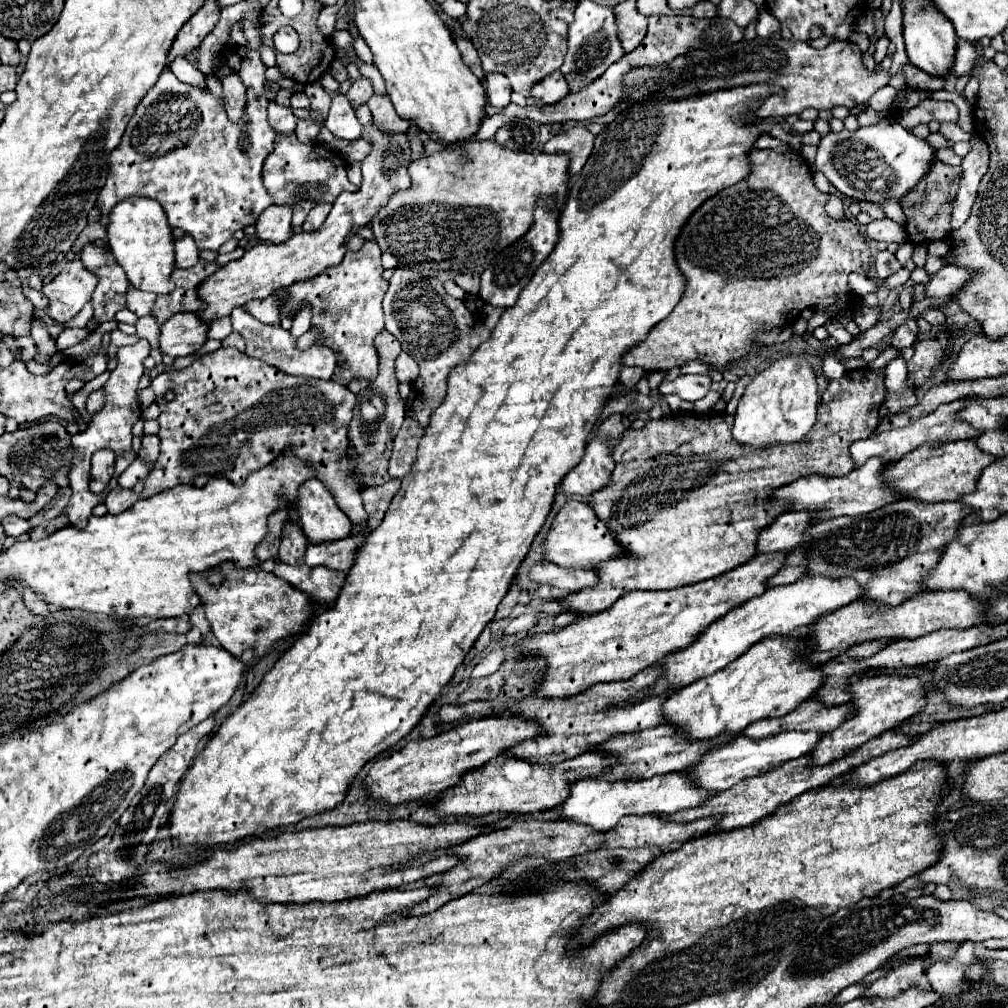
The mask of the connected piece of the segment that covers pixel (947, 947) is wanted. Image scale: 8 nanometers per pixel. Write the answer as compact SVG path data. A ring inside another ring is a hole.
M949 941L949 943L931 943L929 945L929 951L925 953L925 971L933 965L933 963L937 963L937 961L941 961L941 959L951 959L953 955L955 955L955 951L957 951L957 943L955 941Z

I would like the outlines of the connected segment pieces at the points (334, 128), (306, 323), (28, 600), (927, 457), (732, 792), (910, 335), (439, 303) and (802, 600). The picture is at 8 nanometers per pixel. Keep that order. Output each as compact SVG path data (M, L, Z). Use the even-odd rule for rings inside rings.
M345 95L333 97L333 105L331 105L329 117L325 121L325 127L339 139L355 141L361 137L361 125L355 117L355 111L347 103Z
M305 307L305 309L301 309L297 315L295 315L295 319L293 319L293 327L289 329L295 337L301 337L305 331L309 331L309 327L311 327L311 311Z
M25 589L25 605L27 605L27 609L33 613L33 615L37 615L37 617L41 617L41 619L47 619L49 615L51 615L51 609L49 609L49 605L39 597L39 595L35 595L33 591L29 591L29 589Z
M959 439L959 441L943 441L941 445L923 445L917 451L905 455L901 461L893 463L883 475L889 485L897 487L899 491L907 493L917 501L959 501L963 495L975 491L975 483L985 467L989 467L997 457L979 451L973 439Z
M885 731L883 735L871 739L869 743L865 743L861 749L857 749L853 755L849 757L843 757L835 763L829 763L829 765L811 765L811 759L809 755L805 755L803 759L795 759L793 763L785 763L783 767L777 767L775 771L769 771L767 775L757 775L757 777L751 777L751 779L745 779L743 783L737 783L735 787L711 797L703 807L697 807L697 809L691 809L691 811L679 811L671 817L683 817L683 821L695 821L695 819L703 819L703 817L715 817L719 815L719 823L717 827L721 831L731 831L731 829L739 829L739 827L747 827L751 823L757 823L759 819L767 817L767 815L773 815L775 809L779 805L787 805L791 803L795 797L799 797L801 793L809 791L809 789L815 789L815 787L821 787L821 785L827 785L829 781L841 777L845 771L853 771L855 767L871 761L873 757L879 757L891 749L897 749L897 747L903 747L903 743L913 743L915 737L911 735L905 735L901 731Z
M907 319L907 321L885 341L883 349L885 349L885 347L897 347L897 349L901 349L901 347L911 347L913 341L917 339L917 335L919 335L917 321L915 321L915 319Z
M395 269L395 275L389 281L389 291L383 299L383 311L385 329L395 335L403 351L419 363L419 377L413 383L415 397L405 413L415 417L421 427L427 427L431 413L439 407L447 393L449 371L457 363L469 359L471 353L491 335L491 331L465 307L463 301L447 295L437 279L427 279L413 269Z
M813 575L813 577L803 577L791 585L769 587L763 595L749 599L741 607L735 607L725 617L711 623L693 645L667 655L663 659L665 661L663 675L659 677L651 693L661 693L669 687L685 687L701 677L713 675L715 671L723 669L739 655L749 651L749 647L755 645L759 639L767 635L787 635L799 627L807 627L815 623L819 617L857 601L861 595L863 589L855 579L851 577L837 579L829 575Z

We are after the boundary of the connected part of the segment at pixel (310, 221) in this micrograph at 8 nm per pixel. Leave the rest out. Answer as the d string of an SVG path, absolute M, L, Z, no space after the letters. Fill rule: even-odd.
M321 203L319 207L313 207L303 223L303 231L317 231L323 225L323 221L327 219L329 211L331 211L331 203Z

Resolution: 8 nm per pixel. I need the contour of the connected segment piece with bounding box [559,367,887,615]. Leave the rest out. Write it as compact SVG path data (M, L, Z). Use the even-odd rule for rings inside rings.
M853 369L847 371L841 379L831 381L827 389L822 395L822 401L817 410L817 423L810 431L810 437L803 439L803 443L791 443L791 447L775 447L775 451L763 451L763 455L751 455L751 451L743 451L743 447L735 447L735 443L731 443L731 423L733 417L731 415L721 415L721 413L709 413L709 415L697 415L697 413L675 413L671 417L659 419L659 421L649 421L643 429L629 429L625 431L621 443L615 447L613 451L613 459L615 459L615 471L613 471L613 483L611 487L597 491L595 495L591 495L591 505L595 509L595 513L599 515L599 519L605 519L605 523L609 525L611 533L619 539L619 543L627 549L625 557L619 559L611 559L611 561L603 561L597 565L597 575L599 575L599 583L595 585L595 589L583 589L575 595L567 595L565 599L559 599L563 603L569 605L571 611L579 613L579 615L591 615L591 613L601 613L607 607L611 607L623 593L629 593L633 589L675 589L675 587L683 587L683 585L693 585L697 581L705 581L705 579L713 579L717 575L727 573L729 569L735 569L737 565L747 563L749 559L755 557L755 549L757 549L757 537L763 531L763 527L767 527L769 523L773 523L773 519L777 519L777 515L787 511L787 503L777 503L773 501L773 493L775 489L793 483L799 477L805 475L813 475L813 473L823 473L827 477L843 477L849 471L853 471L853 459L849 455L849 447L853 441L859 439L867 439L869 435L875 433L877 425L879 425L879 407L883 405L885 397L887 397L887 389L885 389L885 371L873 371L873 369Z

